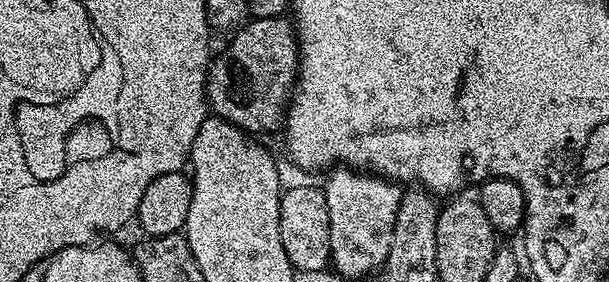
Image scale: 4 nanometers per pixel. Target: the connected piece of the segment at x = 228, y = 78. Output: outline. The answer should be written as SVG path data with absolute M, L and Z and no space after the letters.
M287 17L252 18L231 37L227 55L216 54L207 72L205 94L210 110L246 133L280 130L299 70L294 22Z

